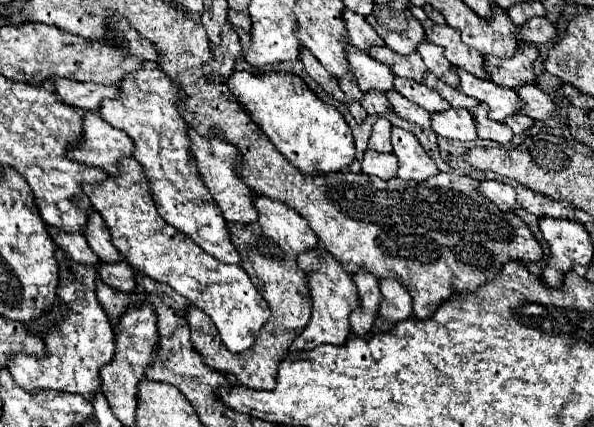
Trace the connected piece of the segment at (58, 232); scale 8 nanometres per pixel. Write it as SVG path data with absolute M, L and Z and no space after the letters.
M47 225L51 239L61 245L69 257L73 257L73 261L85 263L85 265L95 265L97 263L97 255L91 251L91 247L85 243L83 233L65 233L59 227L51 227Z

